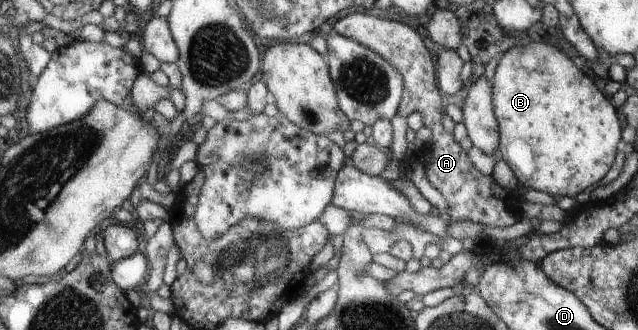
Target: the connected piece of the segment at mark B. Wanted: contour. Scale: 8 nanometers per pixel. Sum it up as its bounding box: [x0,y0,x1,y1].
[493,41,622,198]

